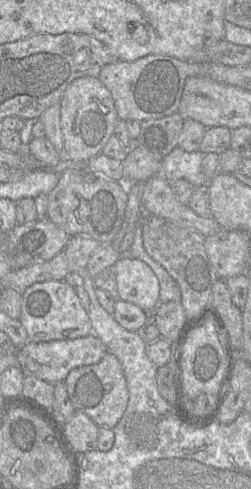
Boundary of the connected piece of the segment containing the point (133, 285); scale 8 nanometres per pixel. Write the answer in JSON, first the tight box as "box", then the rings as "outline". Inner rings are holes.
{"box":[112,254,159,312],"outline":[[[124,254],[112,267],[119,299],[130,302],[145,312],[152,312],[157,308],[159,281],[146,263]]]}

